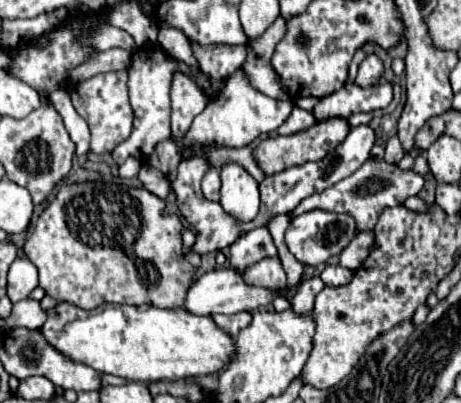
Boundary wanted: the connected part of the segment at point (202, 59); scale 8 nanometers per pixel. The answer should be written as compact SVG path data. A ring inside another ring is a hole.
M191 43L199 69L213 79L225 79L245 61L245 45L199 45Z

